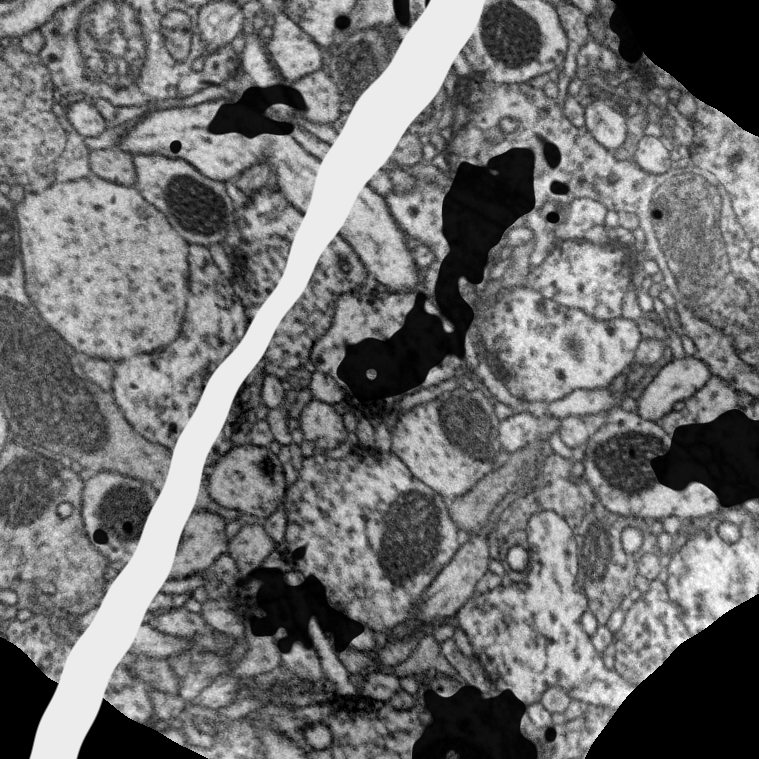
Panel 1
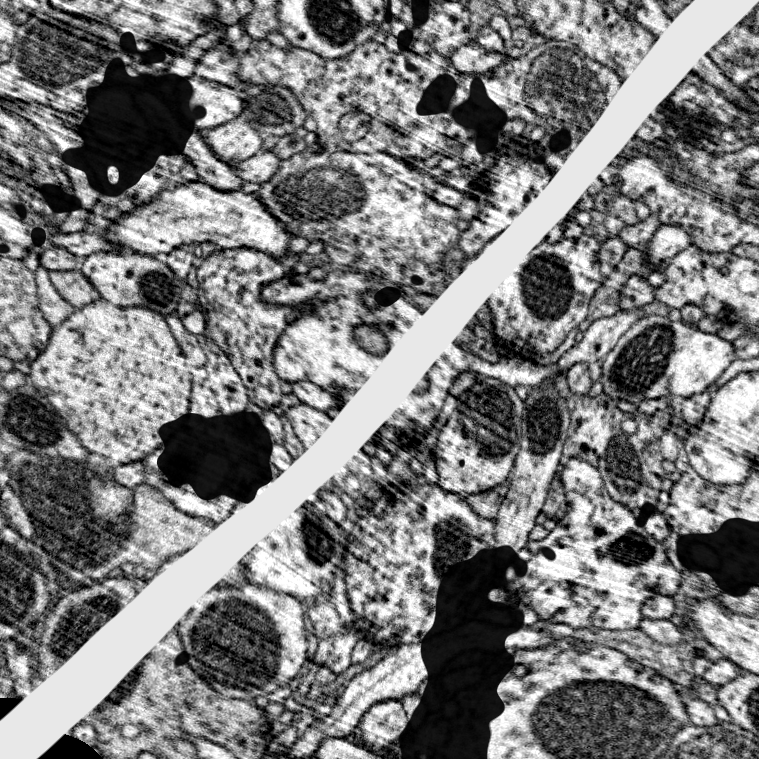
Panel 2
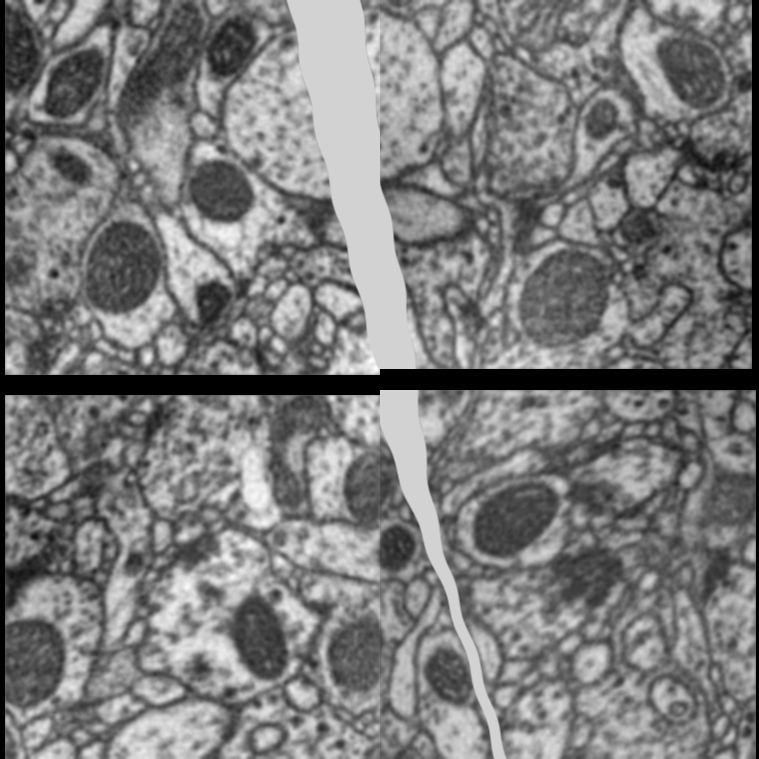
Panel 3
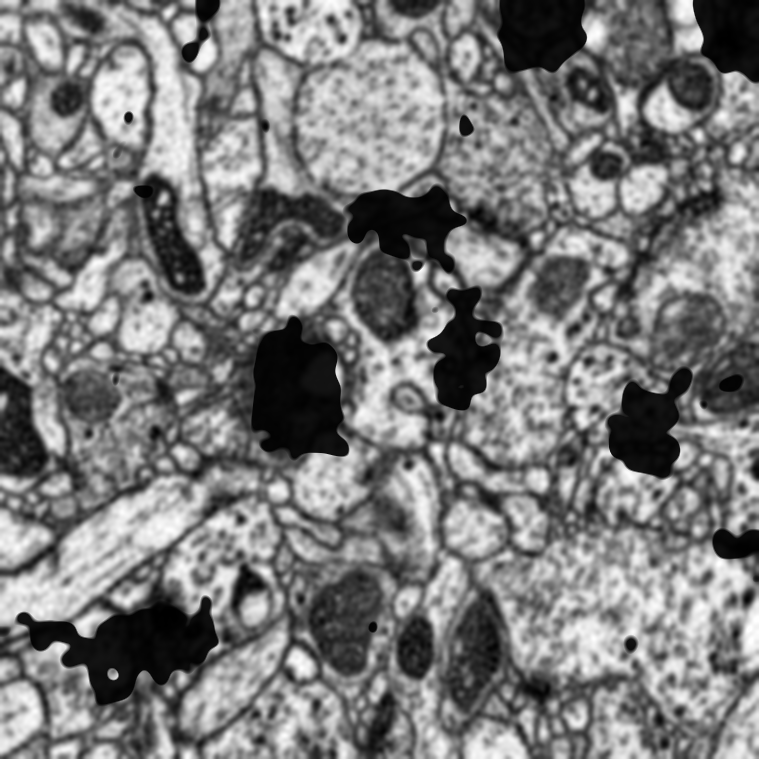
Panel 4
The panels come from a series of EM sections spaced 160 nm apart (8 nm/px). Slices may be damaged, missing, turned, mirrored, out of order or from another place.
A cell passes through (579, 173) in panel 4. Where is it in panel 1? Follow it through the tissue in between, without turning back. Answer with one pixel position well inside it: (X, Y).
(314, 97)

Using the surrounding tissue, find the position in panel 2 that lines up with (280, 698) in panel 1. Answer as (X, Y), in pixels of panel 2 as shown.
(384, 750)

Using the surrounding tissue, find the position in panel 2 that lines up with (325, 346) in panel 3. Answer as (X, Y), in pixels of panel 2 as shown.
(333, 397)

